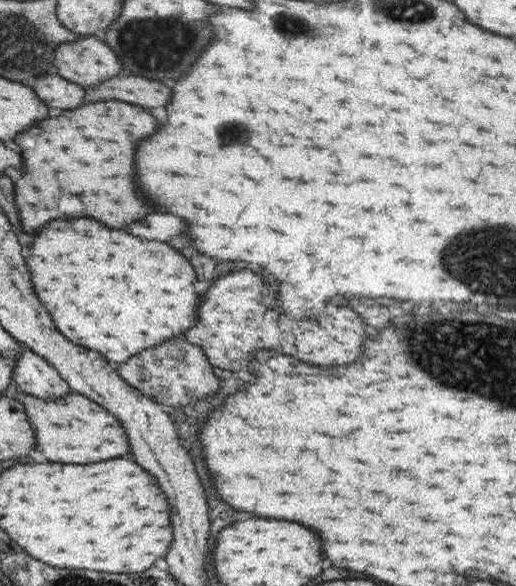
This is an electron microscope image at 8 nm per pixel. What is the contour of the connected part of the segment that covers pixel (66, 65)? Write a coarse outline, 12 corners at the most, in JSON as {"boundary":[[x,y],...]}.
{"boundary":[[101,37],[59,45],[60,77],[94,87],[124,65]]}

